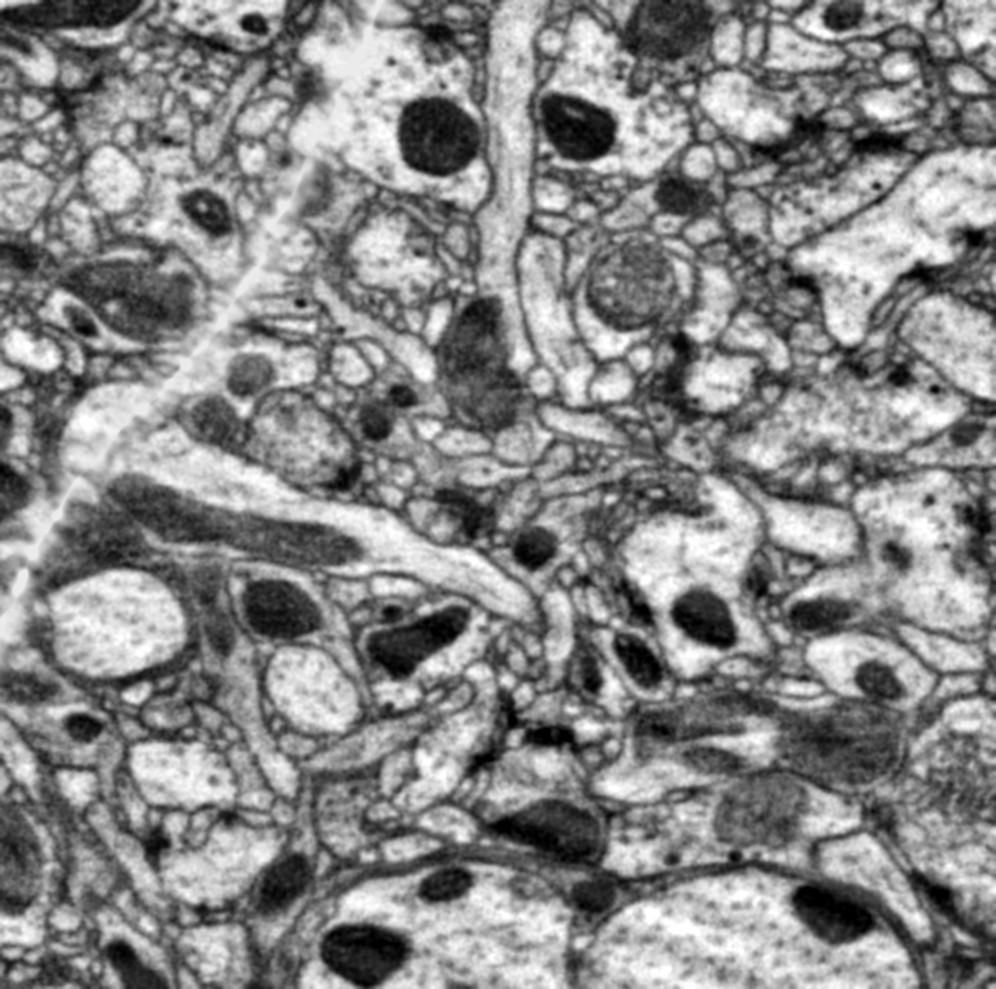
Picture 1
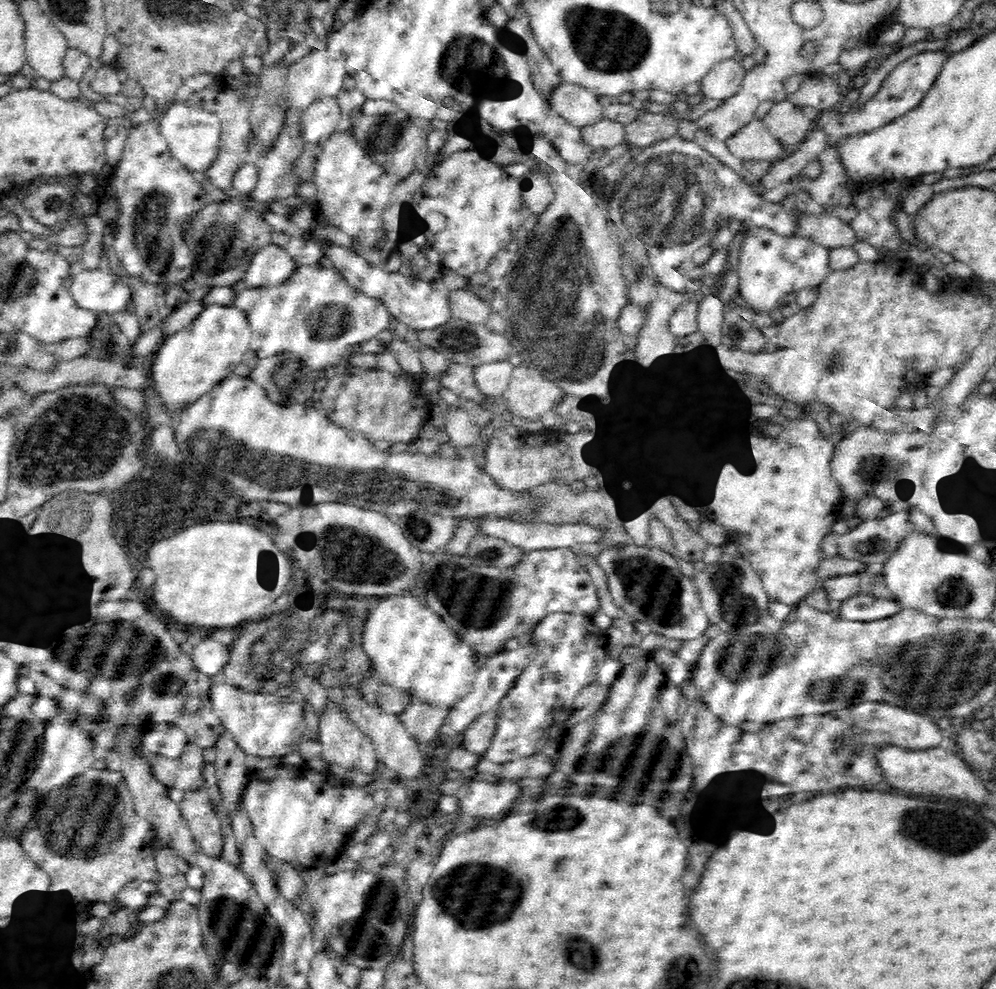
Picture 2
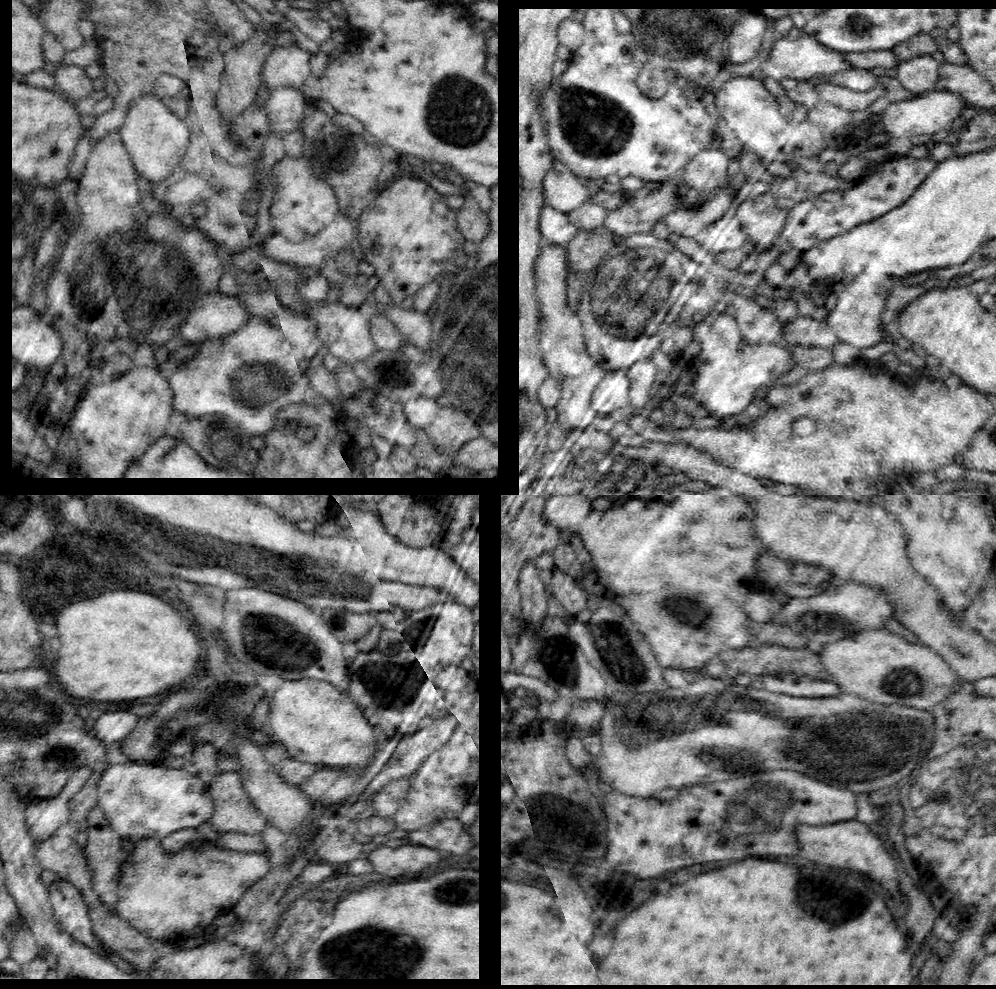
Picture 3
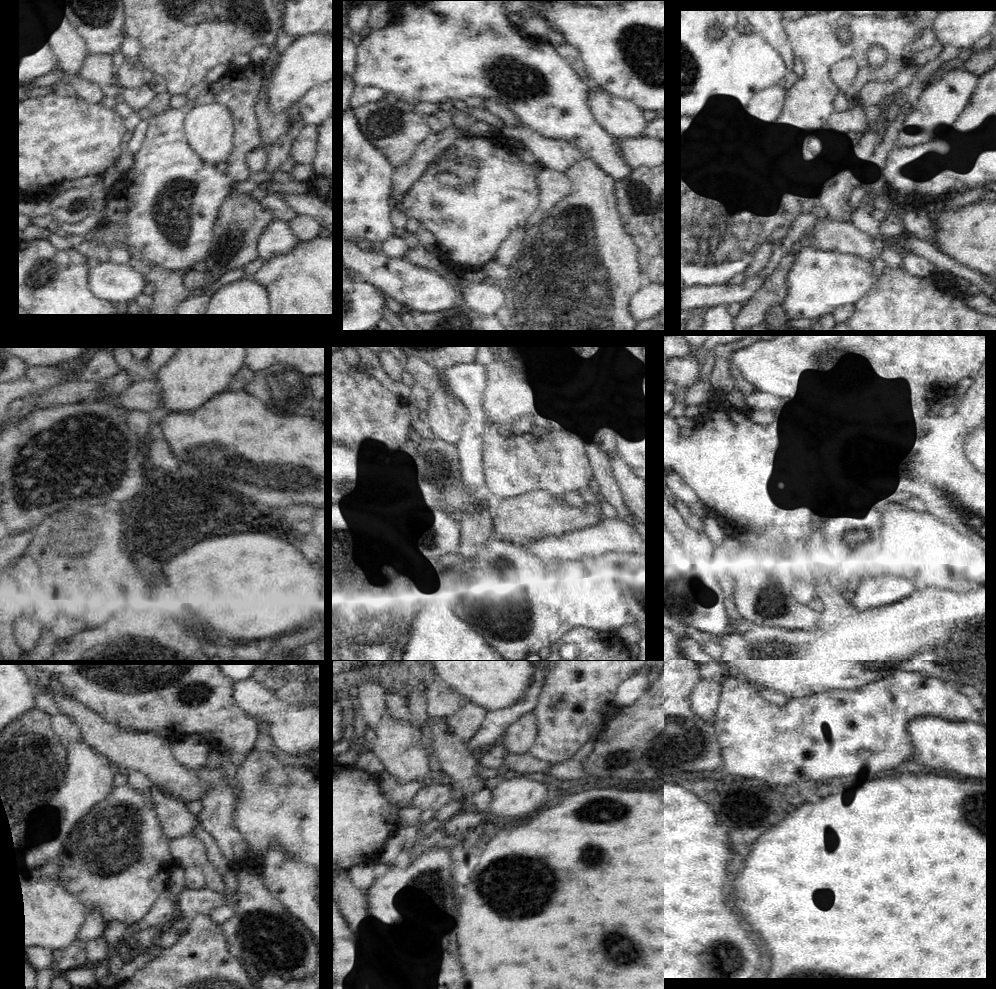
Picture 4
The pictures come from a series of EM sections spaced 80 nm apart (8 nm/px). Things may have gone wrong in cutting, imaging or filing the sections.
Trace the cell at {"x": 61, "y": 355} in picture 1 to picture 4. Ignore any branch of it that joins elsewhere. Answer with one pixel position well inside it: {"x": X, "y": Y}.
{"x": 117, "y": 282}

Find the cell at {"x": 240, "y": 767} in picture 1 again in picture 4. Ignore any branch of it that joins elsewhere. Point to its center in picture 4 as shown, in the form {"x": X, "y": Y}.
{"x": 401, "y": 747}

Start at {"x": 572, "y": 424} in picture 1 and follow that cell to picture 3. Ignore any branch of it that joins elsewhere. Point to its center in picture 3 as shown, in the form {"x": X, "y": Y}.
{"x": 844, "y": 538}

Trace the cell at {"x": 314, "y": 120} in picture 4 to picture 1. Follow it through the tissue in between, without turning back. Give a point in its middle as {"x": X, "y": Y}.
{"x": 252, "y": 155}

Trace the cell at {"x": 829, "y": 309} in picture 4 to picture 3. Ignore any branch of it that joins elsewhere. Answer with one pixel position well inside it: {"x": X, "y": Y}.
{"x": 731, "y": 371}

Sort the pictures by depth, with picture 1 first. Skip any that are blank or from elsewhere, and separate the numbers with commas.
1, 3, 2, 4

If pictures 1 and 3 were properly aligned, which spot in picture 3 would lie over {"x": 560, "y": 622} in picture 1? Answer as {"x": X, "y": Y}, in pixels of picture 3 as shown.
{"x": 535, "y": 616}

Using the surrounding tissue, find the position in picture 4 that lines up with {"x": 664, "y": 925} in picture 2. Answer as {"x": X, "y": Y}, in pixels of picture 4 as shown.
{"x": 692, "y": 909}

